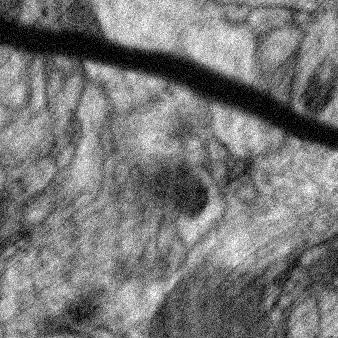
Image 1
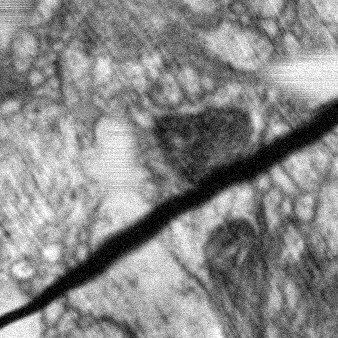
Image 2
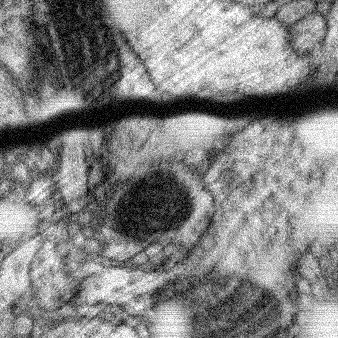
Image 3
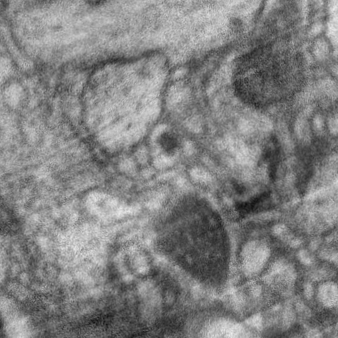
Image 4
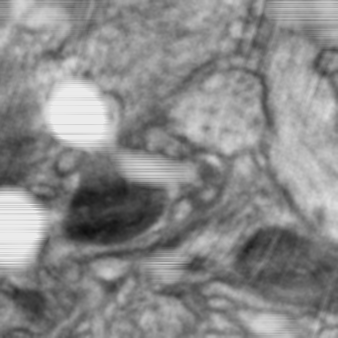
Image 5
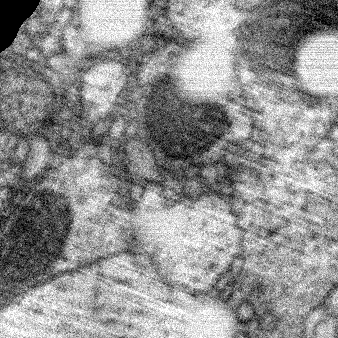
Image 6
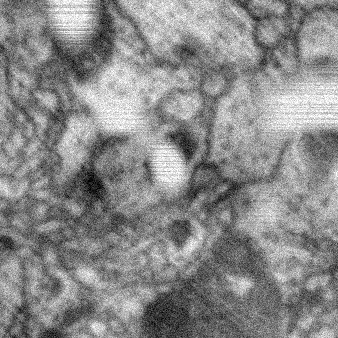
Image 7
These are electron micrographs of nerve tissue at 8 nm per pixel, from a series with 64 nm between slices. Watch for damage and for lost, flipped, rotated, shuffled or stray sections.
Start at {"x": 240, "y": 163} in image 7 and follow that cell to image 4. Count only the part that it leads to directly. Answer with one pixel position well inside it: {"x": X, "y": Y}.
{"x": 121, "y": 103}

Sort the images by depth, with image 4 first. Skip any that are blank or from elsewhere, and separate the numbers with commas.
4, 5, 2, 6, 3, 1, 7

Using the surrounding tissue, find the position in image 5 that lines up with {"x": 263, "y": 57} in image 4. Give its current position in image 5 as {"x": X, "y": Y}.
{"x": 291, "y": 258}

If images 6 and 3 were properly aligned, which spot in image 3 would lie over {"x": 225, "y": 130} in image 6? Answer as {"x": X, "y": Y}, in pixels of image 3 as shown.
{"x": 187, "y": 205}

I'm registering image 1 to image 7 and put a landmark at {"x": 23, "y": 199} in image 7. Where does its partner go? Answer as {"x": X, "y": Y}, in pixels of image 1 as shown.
{"x": 50, "y": 185}

